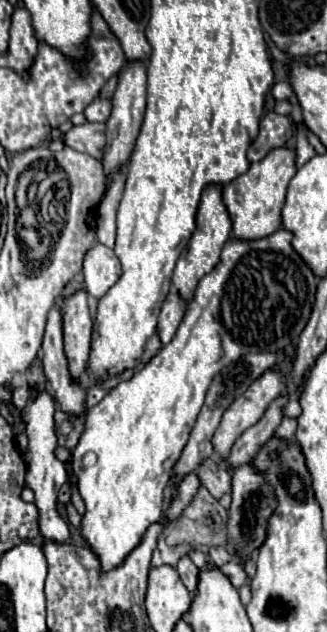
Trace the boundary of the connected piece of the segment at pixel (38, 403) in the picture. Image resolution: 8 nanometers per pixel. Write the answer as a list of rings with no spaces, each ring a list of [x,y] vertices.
[[[40,391],[36,397],[30,399],[30,403],[20,413],[20,419],[26,423],[24,431],[28,437],[28,447],[22,453],[22,457],[24,457],[24,463],[28,465],[26,485],[34,491],[34,503],[40,511],[40,535],[48,541],[62,543],[62,541],[68,541],[70,533],[68,533],[68,525],[62,521],[62,517],[56,511],[56,503],[58,503],[56,497],[58,497],[62,483],[66,481],[66,467],[54,455],[58,437],[54,431],[54,403],[50,399],[52,399],[52,395],[48,391]]]

